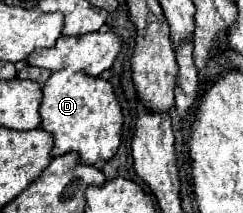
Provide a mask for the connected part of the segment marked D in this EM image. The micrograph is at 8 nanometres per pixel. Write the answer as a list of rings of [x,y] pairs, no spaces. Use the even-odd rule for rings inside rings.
[[[69,68],[53,72],[43,84],[41,128],[55,138],[53,156],[79,152],[81,162],[97,164],[113,158],[123,136],[123,110],[115,88],[101,76],[87,76],[85,72],[71,72]]]

